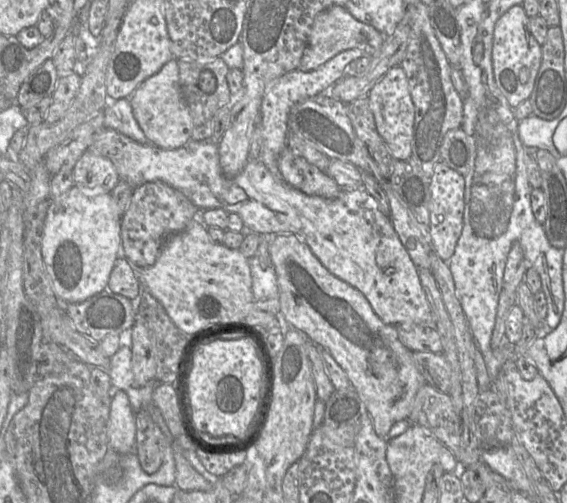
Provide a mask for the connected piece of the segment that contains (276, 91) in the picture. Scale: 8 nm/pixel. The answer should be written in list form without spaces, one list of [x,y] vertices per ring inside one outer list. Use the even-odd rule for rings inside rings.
[[[347,49],[314,70],[302,71],[297,68],[282,75],[268,85],[259,113],[258,124],[262,128],[263,146],[262,154],[260,154],[258,161],[262,162],[270,172],[280,175],[278,162],[281,153],[287,147],[288,117],[291,108],[309,97],[329,92],[331,87],[345,75],[346,66],[353,60],[358,60],[363,56],[367,55],[361,49]]]

